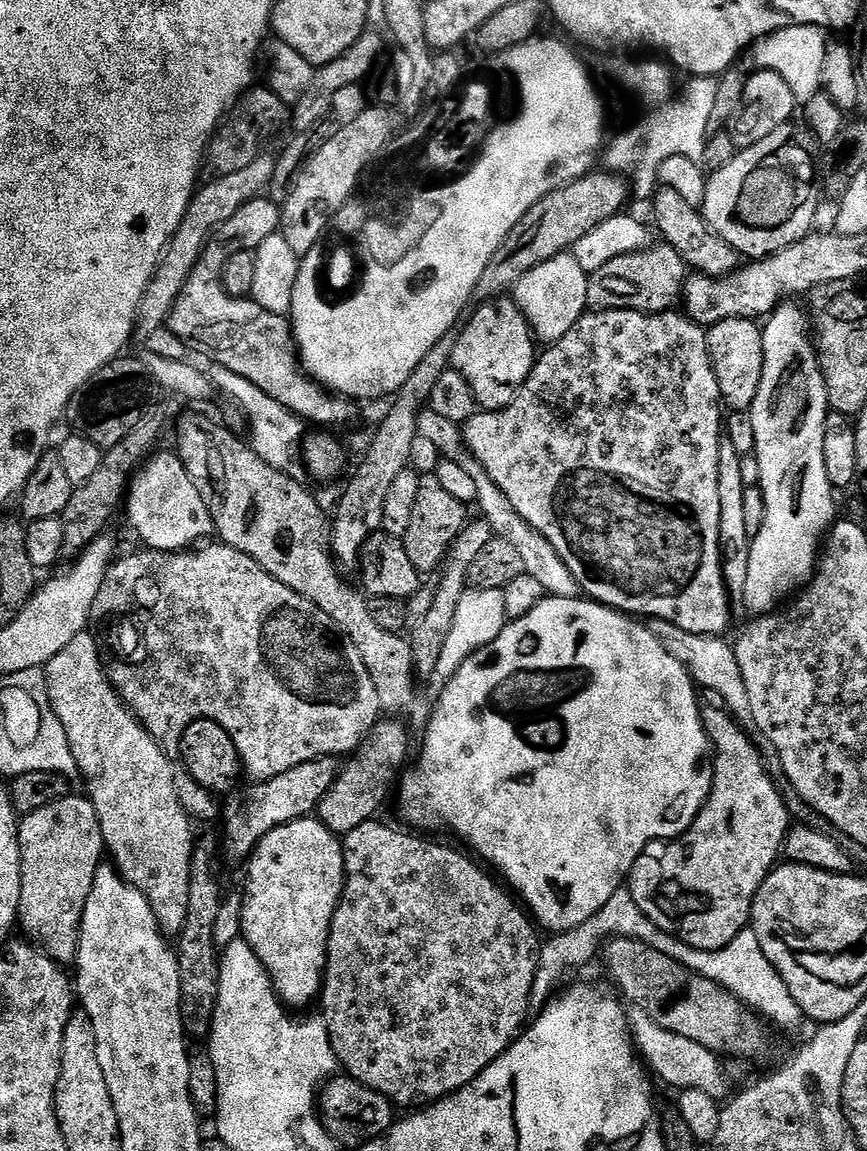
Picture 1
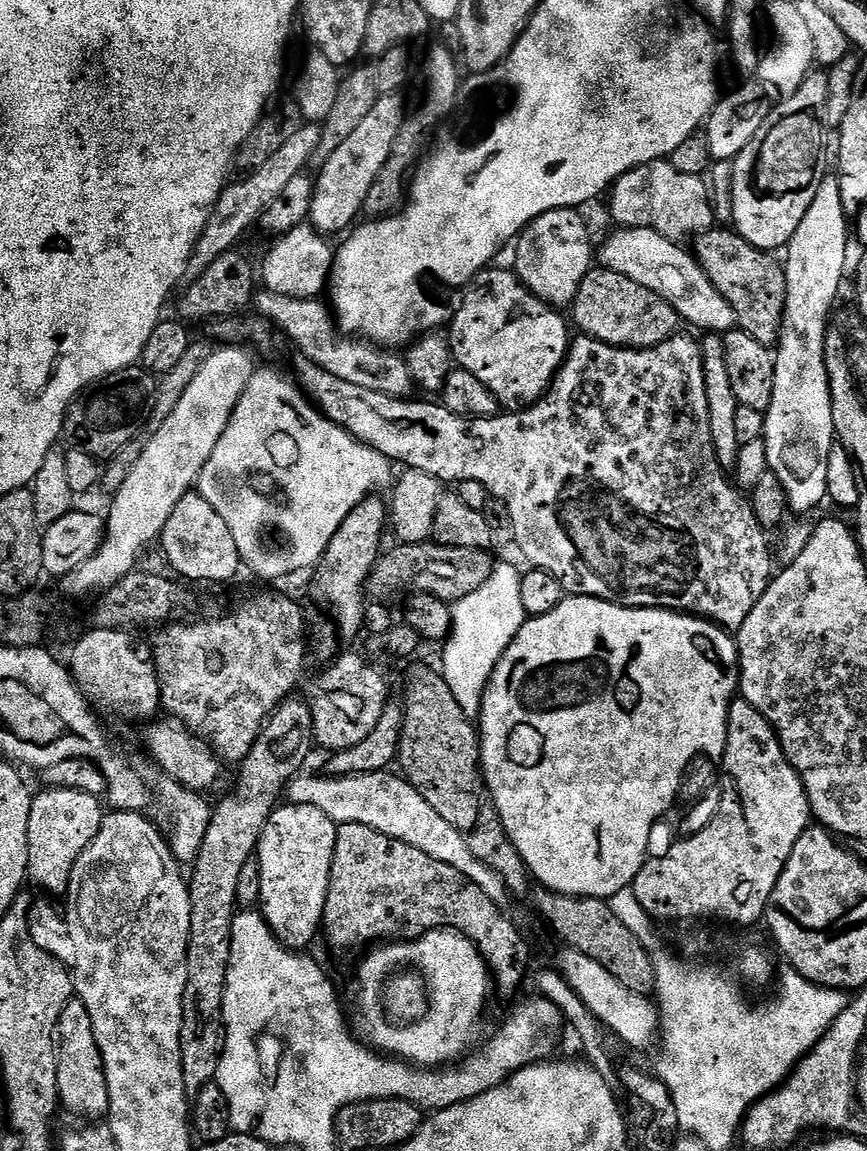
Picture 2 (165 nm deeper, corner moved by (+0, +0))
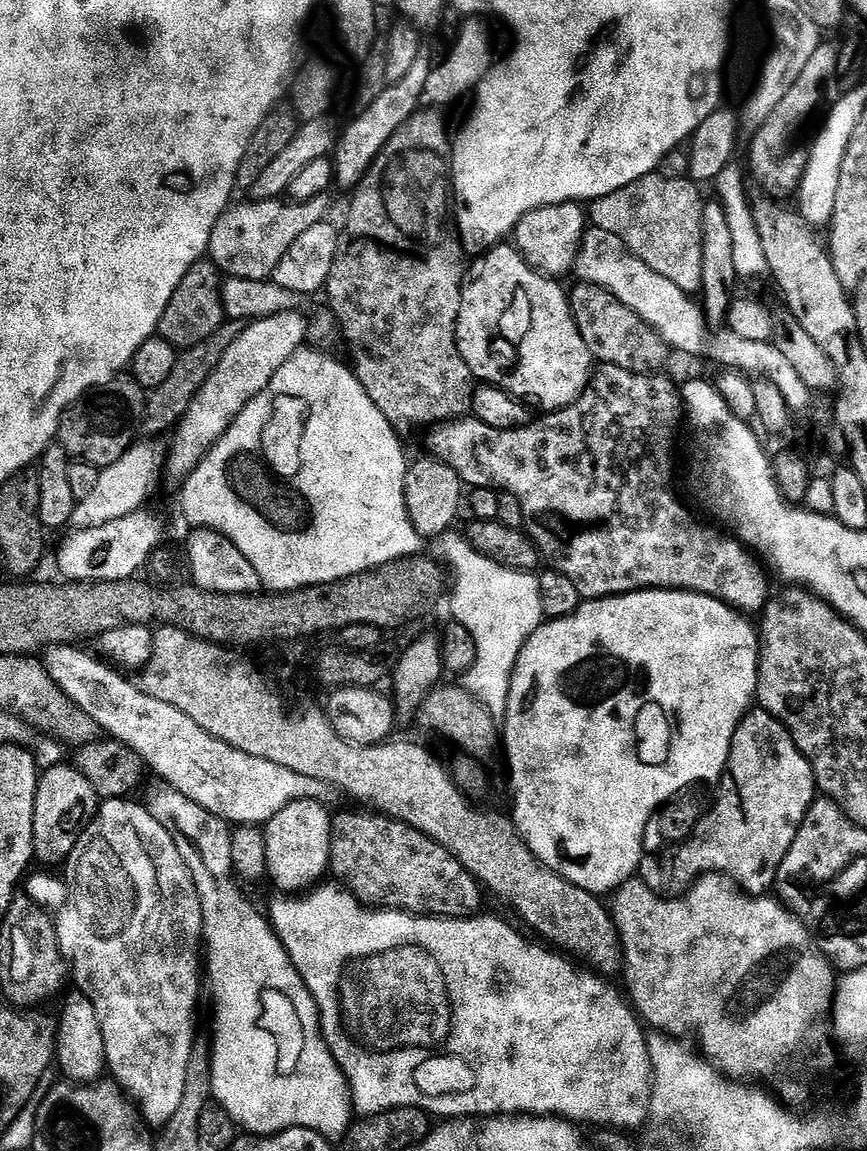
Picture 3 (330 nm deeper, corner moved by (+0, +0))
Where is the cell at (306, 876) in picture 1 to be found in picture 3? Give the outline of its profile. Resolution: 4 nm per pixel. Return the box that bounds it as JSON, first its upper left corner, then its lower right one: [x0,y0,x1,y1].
[264,800,333,890]

